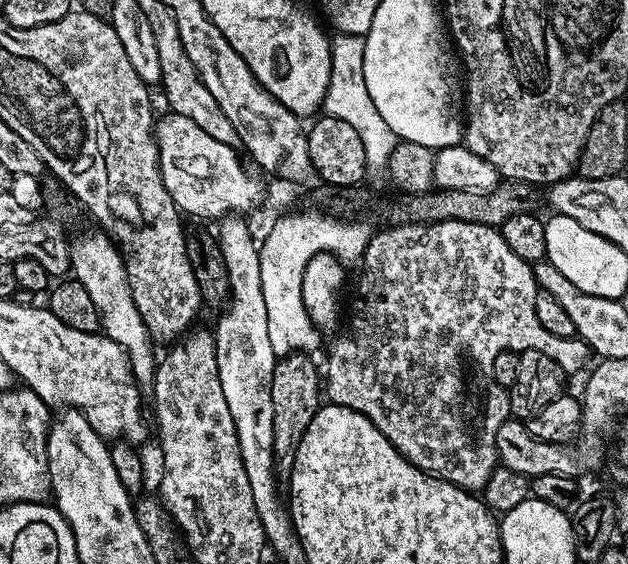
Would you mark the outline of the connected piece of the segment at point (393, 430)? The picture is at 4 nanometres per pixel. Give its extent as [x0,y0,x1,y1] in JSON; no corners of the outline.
[325,221,589,492]

